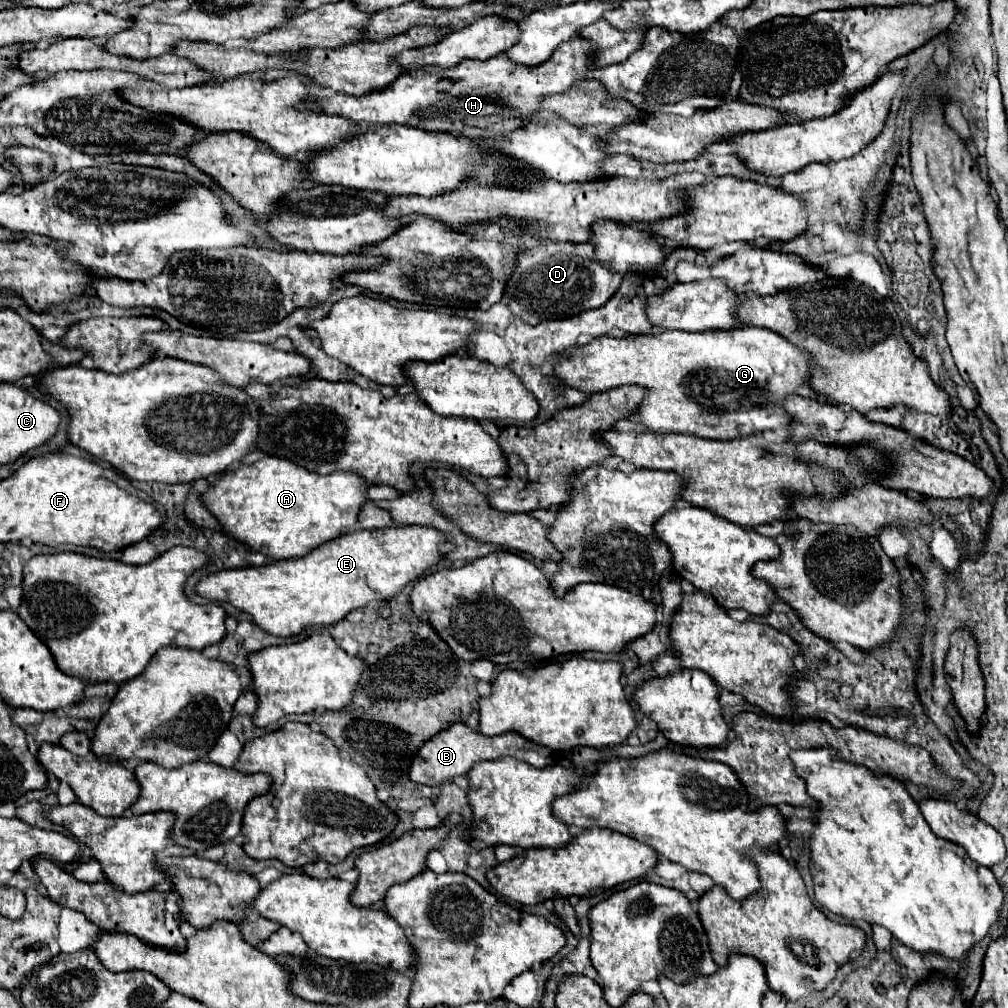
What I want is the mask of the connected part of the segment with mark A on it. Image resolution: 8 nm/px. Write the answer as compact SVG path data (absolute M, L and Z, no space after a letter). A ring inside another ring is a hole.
M264 457L252 465L238 465L216 477L210 487L202 493L202 503L222 525L224 533L232 539L244 543L252 551L258 551L270 559L292 559L310 553L320 543L326 543L340 535L340 529L346 525L358 523L358 511L368 501L366 481L352 473L330 473L318 475L308 473L304 467L294 465L288 459Z

